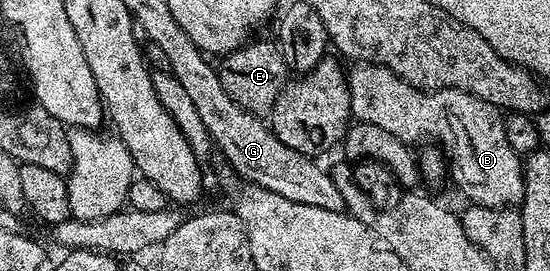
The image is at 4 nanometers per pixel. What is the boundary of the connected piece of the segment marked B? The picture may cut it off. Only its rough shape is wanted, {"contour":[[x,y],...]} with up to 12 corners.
{"contour":[[382,65],[347,73],[349,111],[436,143],[466,202],[525,198],[502,110],[420,89]]}

